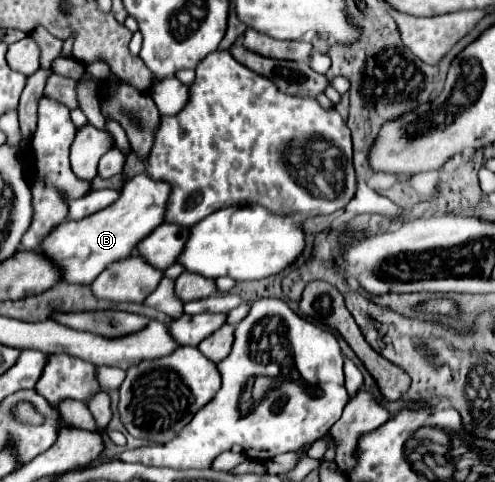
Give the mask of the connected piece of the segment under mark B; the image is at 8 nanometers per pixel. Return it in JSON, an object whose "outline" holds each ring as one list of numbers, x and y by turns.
{"outline":[[135,175,125,181,121,197,107,209,79,221,67,219,61,225,55,225,51,233,43,237,39,251,59,271,61,281,89,285,107,265,131,255,137,243,147,237,157,225,161,225,167,197,167,183,153,181,147,175]]}

